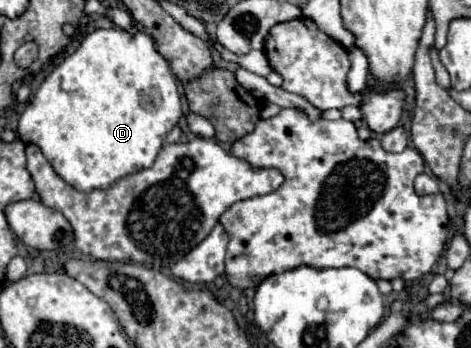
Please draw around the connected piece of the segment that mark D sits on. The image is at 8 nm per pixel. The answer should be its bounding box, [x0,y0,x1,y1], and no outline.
[19,28,183,192]

